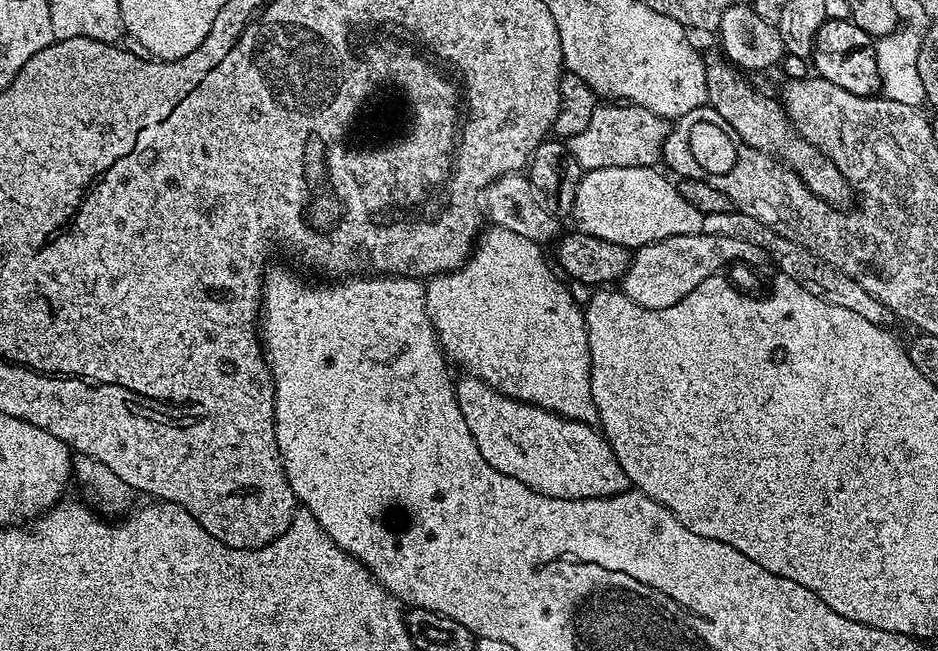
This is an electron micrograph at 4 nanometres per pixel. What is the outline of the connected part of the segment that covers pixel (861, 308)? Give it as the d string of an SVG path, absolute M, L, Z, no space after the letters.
M705 211L701 232L718 234L726 238L742 238L742 242L754 242L754 246L762 246L762 250L768 255L768 259L773 265L777 264L780 267L778 270L780 276L788 276L806 290L810 290L810 294L820 296L826 302L834 302L834 306L842 306L845 310L854 310L854 314L862 314L862 318L870 318L870 322L885 326L891 325L890 322L894 320L891 309L880 302L878 298L872 296L870 290L864 290L862 286L858 286L858 282L854 282L854 278L842 274L842 270L830 266L825 260L818 259L810 250L782 238L777 232L770 230L770 226L758 222L758 218L745 212L727 211Z

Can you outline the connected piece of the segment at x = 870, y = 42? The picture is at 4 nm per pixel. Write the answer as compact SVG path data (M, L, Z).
M825 20L814 38L810 64L819 79L834 82L834 86L842 86L855 96L872 96L881 91L873 37L858 30L851 20Z

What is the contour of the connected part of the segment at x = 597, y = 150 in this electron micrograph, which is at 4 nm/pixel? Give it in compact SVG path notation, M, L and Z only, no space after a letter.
M604 102L590 114L586 130L567 137L566 143L584 170L606 166L651 168L661 163L669 131L669 121L648 109L627 102Z

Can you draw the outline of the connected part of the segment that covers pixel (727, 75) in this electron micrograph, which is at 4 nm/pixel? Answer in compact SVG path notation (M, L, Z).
M729 62L706 65L707 96L709 107L718 111L730 126L737 130L744 142L754 149L780 161L796 173L802 183L820 200L833 206L848 206L854 200L853 185L834 165L832 159L822 154L807 137L801 136L788 118L787 109L776 99L766 98L746 80L735 65Z

